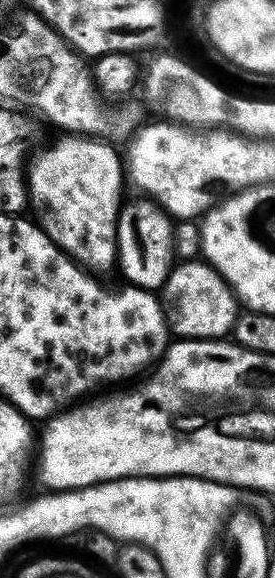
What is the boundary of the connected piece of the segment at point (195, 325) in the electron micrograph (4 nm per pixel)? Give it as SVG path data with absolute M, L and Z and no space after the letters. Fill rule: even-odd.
M183 262L168 276L161 289L163 311L167 313L170 331L185 340L218 340L230 337L235 331L235 322L241 315L241 304L230 284L206 262Z

